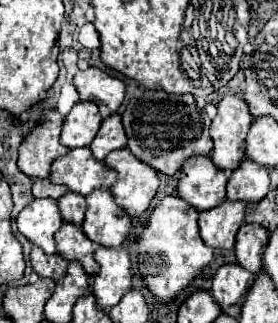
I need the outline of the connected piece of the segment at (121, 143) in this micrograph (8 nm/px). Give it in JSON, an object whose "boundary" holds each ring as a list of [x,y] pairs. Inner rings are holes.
{"boundary":[[[112,114],[102,122],[94,142],[90,144],[90,150],[96,160],[104,160],[108,152],[120,150],[120,148],[126,148],[126,134],[124,134],[120,116]]]}

